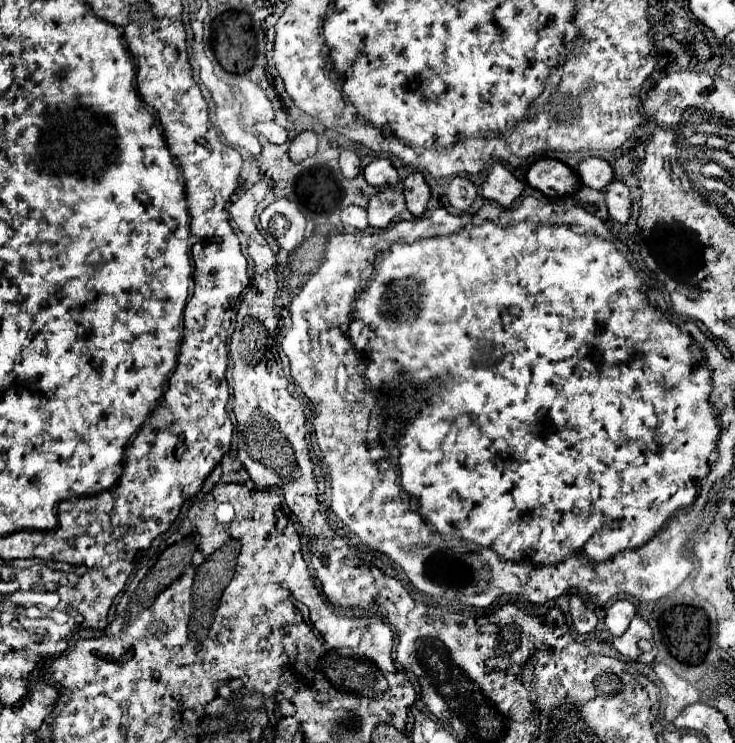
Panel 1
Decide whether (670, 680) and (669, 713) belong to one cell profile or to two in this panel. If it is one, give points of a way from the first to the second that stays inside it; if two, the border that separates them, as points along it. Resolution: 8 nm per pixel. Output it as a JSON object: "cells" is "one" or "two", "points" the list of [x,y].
{"cells":"one","points":[[680,699]]}

